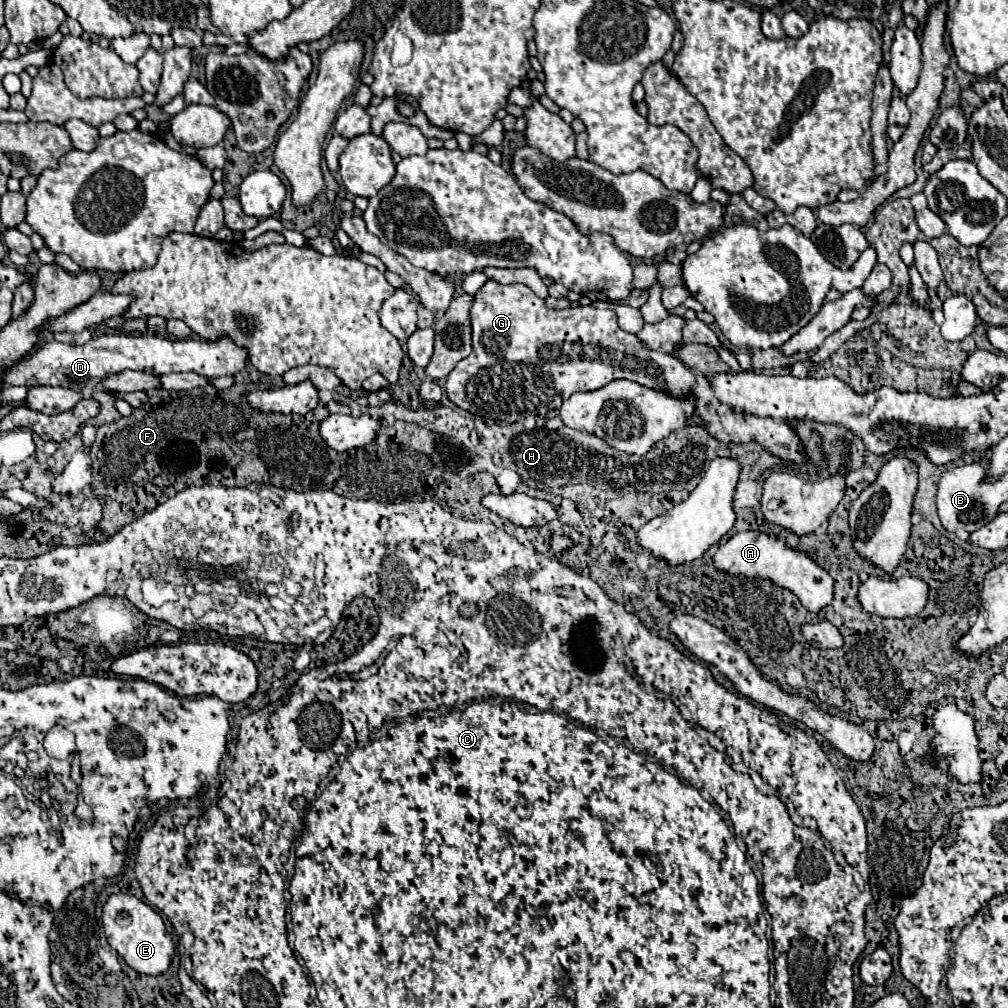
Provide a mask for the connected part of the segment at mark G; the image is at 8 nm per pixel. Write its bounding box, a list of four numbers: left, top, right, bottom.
[446,281,806,465]

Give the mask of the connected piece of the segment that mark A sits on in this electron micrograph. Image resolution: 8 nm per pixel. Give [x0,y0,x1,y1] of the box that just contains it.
[714,531,834,613]

